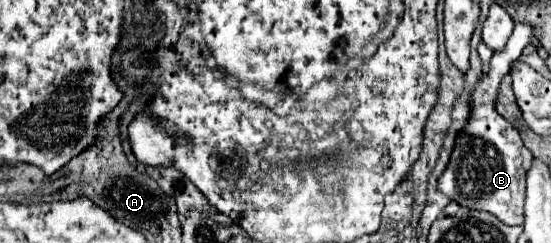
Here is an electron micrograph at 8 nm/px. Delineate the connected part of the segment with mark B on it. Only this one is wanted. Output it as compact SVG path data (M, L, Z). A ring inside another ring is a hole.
M515 24L511 38L503 50L497 50L491 60L487 74L477 82L469 98L469 118L463 130L455 138L455 146L447 168L437 180L439 192L449 196L459 206L469 210L489 212L509 226L523 224L525 204L525 174L533 162L533 154L525 148L517 126L505 120L495 110L495 98L501 78L511 70L511 64L521 56L523 48L531 42L533 30L529 24Z

